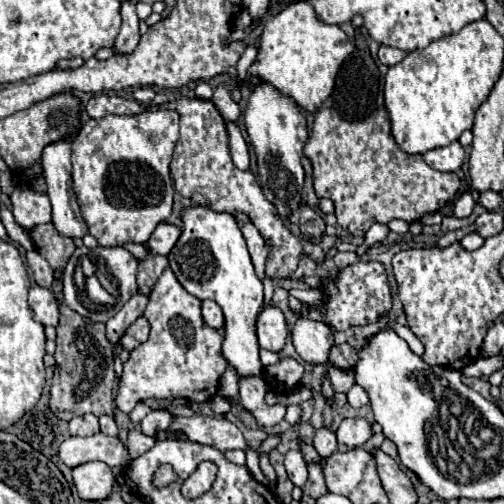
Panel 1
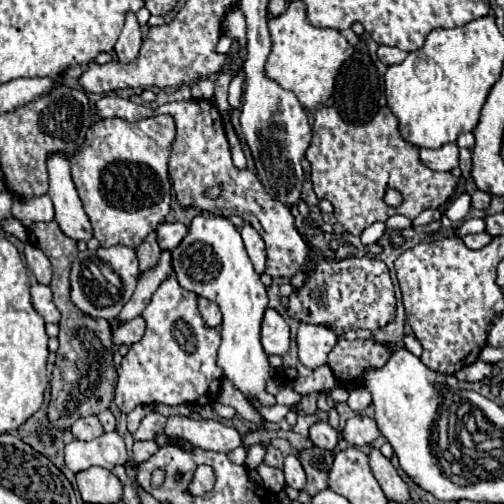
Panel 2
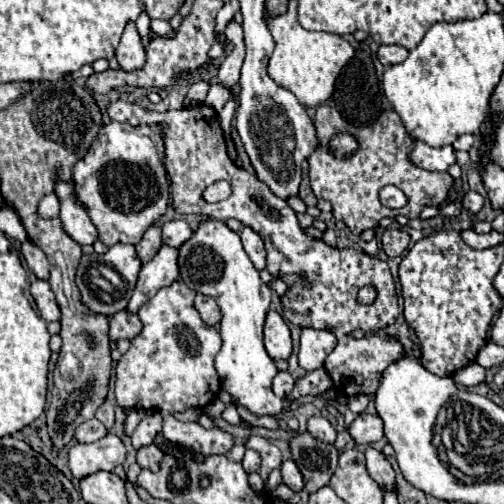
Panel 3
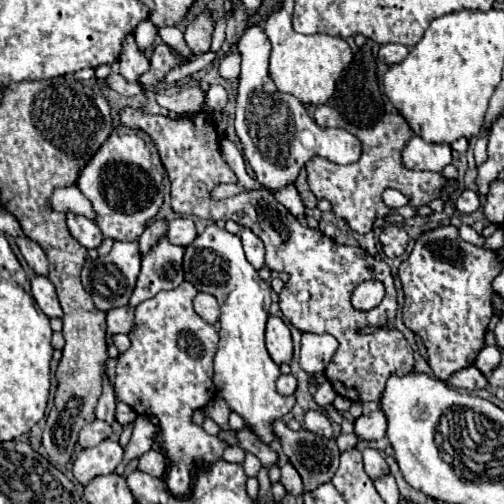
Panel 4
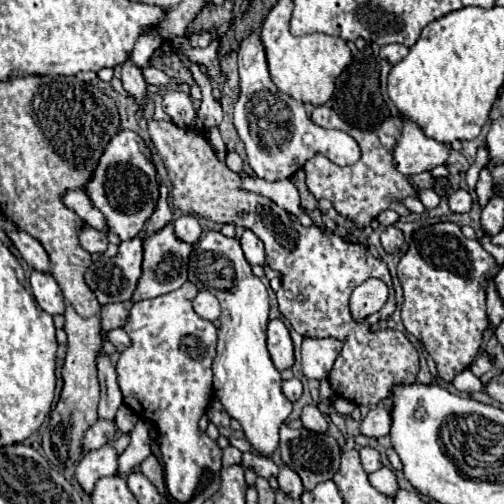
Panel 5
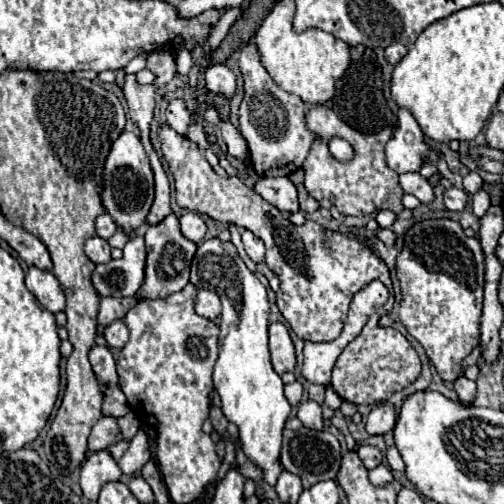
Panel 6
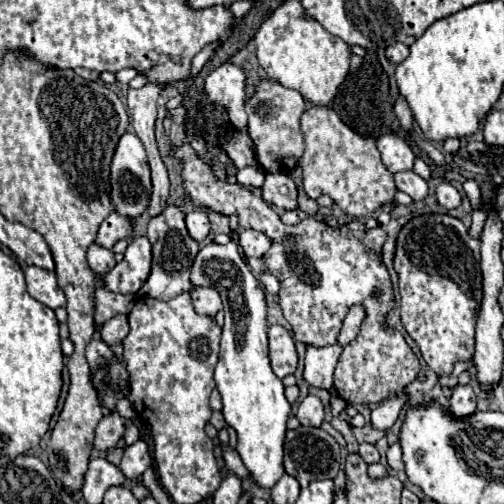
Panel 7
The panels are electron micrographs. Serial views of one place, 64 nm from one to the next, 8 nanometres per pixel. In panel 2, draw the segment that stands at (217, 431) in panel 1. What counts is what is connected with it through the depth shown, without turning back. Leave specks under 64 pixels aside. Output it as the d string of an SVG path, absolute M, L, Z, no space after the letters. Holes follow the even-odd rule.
M168 418L164 434L174 440L188 440L194 448L230 452L242 444L240 434L214 420L190 420L190 418Z

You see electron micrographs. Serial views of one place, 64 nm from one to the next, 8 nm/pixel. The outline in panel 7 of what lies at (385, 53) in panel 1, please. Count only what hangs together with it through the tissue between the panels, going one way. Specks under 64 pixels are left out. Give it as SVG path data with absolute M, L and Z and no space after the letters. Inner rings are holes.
M396 42L396 44L392 44L392 46L386 48L386 56L388 56L388 60L392 64L400 64L408 56L408 46L404 46L402 42Z

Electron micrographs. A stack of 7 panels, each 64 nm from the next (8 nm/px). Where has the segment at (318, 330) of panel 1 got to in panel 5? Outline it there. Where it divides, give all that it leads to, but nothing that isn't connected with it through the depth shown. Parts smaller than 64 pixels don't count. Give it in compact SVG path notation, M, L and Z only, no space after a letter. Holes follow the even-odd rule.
M304 338L302 342L302 372L306 378L324 380L332 370L336 356L340 354L344 342L336 338Z

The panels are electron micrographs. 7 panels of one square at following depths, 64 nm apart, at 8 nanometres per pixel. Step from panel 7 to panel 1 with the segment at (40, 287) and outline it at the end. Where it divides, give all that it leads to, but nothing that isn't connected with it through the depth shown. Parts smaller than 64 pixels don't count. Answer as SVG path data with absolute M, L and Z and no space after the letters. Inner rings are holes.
M32 284L28 304L34 310L36 320L40 320L44 326L58 324L58 306L50 288L40 288L38 284Z

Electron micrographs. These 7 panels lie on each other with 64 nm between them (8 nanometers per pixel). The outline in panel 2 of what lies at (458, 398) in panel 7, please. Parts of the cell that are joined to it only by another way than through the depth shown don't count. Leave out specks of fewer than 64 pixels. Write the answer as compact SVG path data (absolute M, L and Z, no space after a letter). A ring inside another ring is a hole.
M476 360L468 368L462 368L460 372L456 372L456 378L466 380L466 382L482 382L490 372L492 372L492 364L484 364L484 362Z

